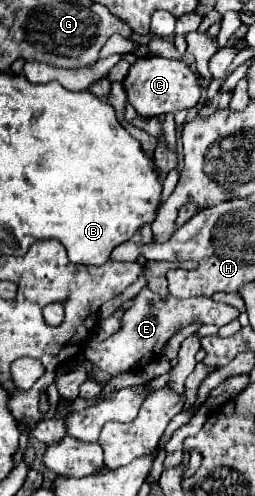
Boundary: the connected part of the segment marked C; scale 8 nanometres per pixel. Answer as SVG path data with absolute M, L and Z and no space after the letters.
M165 57L137 59L137 63L131 65L123 87L127 91L127 101L141 117L161 117L167 113L177 113L181 109L191 109L199 103L201 97L201 85L189 65Z

